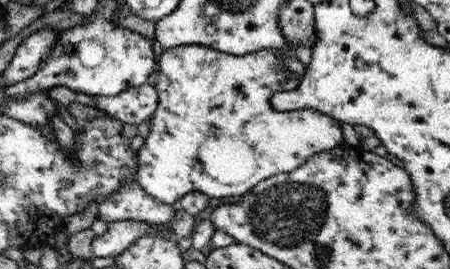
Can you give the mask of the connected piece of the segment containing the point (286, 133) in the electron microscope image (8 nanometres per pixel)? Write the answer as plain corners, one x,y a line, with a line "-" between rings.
184,45
166,50
158,50
156,85
153,86
158,97
158,104
155,112
151,115
152,119
148,135
144,138
144,143
140,145
137,151
137,172
135,173
137,184
144,190
146,195
149,195
158,203
176,204
176,201
189,191
199,191
202,195
216,199
219,197
230,197
230,195
242,197
244,193
252,189
261,179
293,171
304,164
312,155
340,145
342,141
342,129
340,128
340,123
335,119
308,107
292,111
276,111
272,109
270,98
272,98
274,92
281,90
280,84
283,81
292,80
293,77
301,76
304,71
305,69
295,59
295,55
290,55
288,59
278,59
274,55
274,50
254,51
254,53
240,56
224,54
208,47
202,47
202,45

